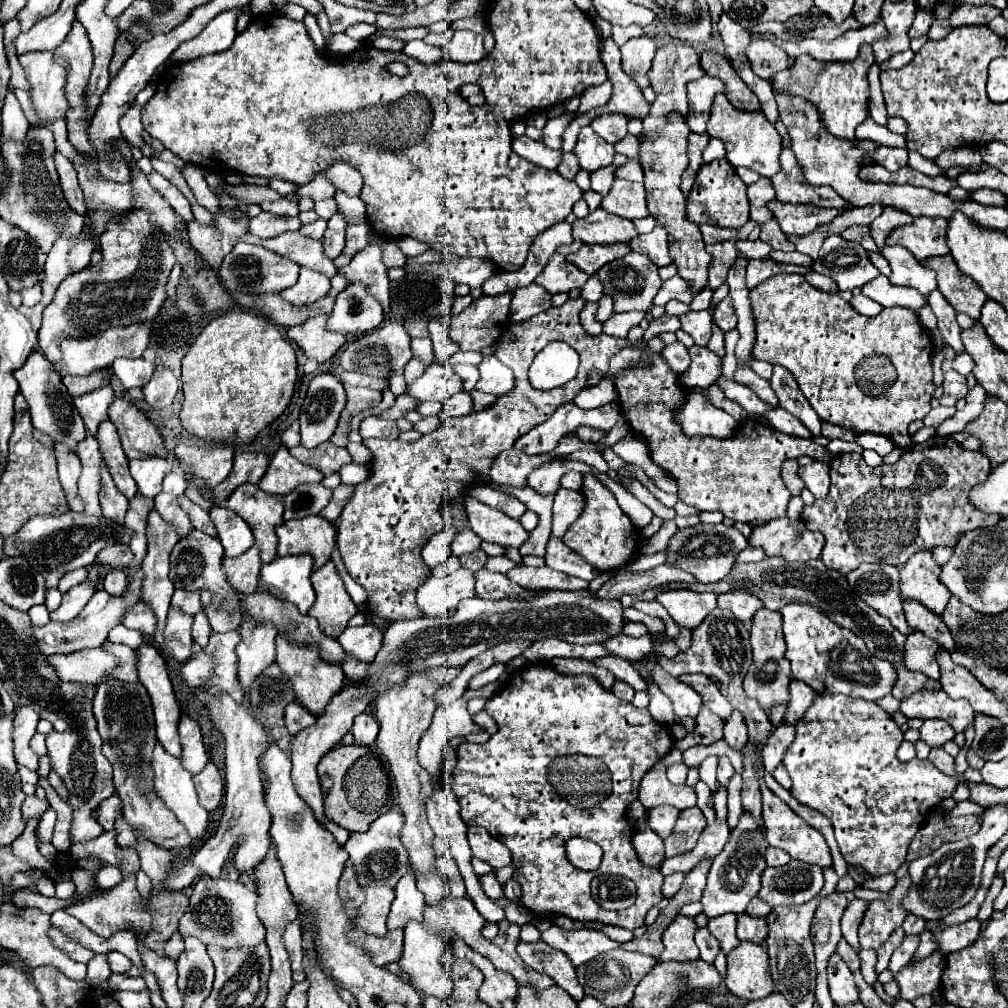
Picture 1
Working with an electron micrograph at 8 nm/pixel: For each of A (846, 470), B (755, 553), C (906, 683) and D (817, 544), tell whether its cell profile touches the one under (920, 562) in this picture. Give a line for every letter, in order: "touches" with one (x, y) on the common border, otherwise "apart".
A: touches (914, 554)
B: apart
C: apart
D: apart

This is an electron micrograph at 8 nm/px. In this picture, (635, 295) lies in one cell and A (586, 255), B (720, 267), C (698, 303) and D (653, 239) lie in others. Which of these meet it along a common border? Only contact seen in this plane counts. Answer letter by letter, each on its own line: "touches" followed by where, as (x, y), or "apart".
A: touches (613, 261)
B: apart
C: apart
D: touches (647, 256)

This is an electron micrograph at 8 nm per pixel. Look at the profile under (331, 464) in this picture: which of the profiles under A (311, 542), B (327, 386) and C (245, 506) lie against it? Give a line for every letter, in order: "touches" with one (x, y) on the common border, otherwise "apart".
A: apart
B: touches (313, 447)
C: apart

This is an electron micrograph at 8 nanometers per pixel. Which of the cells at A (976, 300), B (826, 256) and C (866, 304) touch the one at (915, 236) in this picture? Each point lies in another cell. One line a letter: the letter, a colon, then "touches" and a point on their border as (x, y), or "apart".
A: touches (934, 256)
B: apart
C: apart

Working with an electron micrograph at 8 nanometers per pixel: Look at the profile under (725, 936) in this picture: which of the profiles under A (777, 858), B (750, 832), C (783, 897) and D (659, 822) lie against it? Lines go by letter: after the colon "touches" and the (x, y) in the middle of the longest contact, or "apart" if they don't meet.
A: apart
B: touches (723, 913)
C: apart
D: apart

